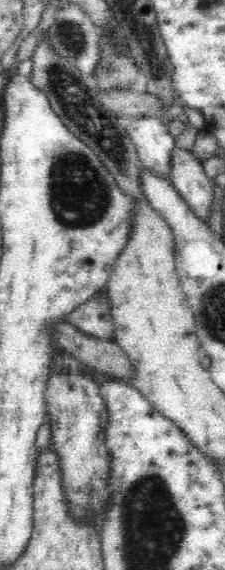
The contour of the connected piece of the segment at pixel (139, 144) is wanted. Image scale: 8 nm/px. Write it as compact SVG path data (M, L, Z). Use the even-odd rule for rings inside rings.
M149 115L126 121L126 129L135 143L143 169L170 181L170 162L176 144L163 121Z

